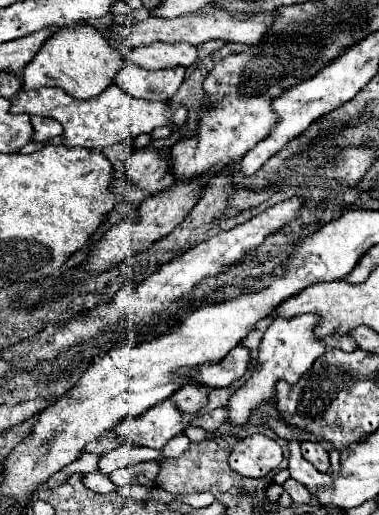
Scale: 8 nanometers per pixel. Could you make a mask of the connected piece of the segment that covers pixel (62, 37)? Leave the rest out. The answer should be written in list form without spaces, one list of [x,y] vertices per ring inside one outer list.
[[[69,25],[55,31],[51,39],[41,47],[35,59],[23,69],[23,89],[61,87],[75,99],[91,99],[113,83],[117,71],[123,67],[121,53],[109,45],[109,41],[89,25]]]

